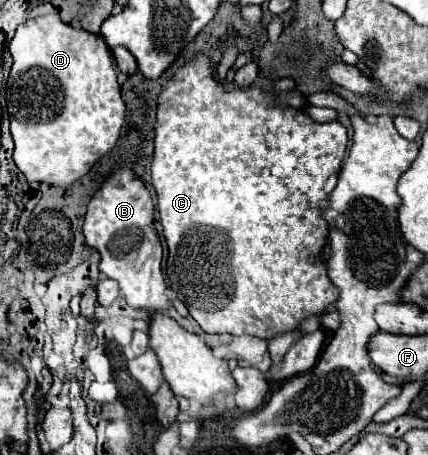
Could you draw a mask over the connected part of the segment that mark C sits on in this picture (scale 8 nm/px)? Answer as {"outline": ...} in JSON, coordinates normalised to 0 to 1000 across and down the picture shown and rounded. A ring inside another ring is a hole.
{"outline":[[[460,119],[456,127],[437,132],[428,145],[418,145],[381,185],[381,198],[371,207],[371,233],[367,233],[367,281],[362,281],[362,334],[353,352],[353,400],[367,422],[367,457],[381,492],[381,514],[395,541],[395,567],[390,567],[390,611],[400,620],[400,637],[414,642],[414,655],[437,673],[456,708],[470,716],[484,734],[540,734],[540,738],[600,738],[600,743],[643,743],[661,730],[680,730],[699,716],[703,703],[717,695],[745,695],[755,690],[787,655],[792,637],[769,615],[759,580],[741,580],[750,571],[750,549],[764,536],[769,497],[755,479],[769,426],[778,422],[787,404],[787,382],[797,369],[797,356],[806,347],[811,330],[811,286],[792,268],[764,268],[745,273],[727,264],[727,255],[713,242],[661,233],[643,224],[643,211],[633,202],[619,202],[600,189],[563,193],[563,198],[526,198],[502,176],[493,132],[479,119]]]}

